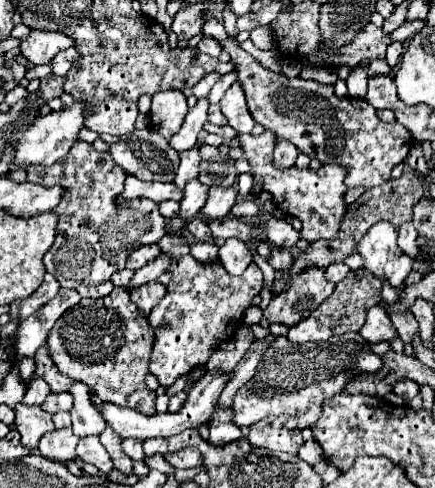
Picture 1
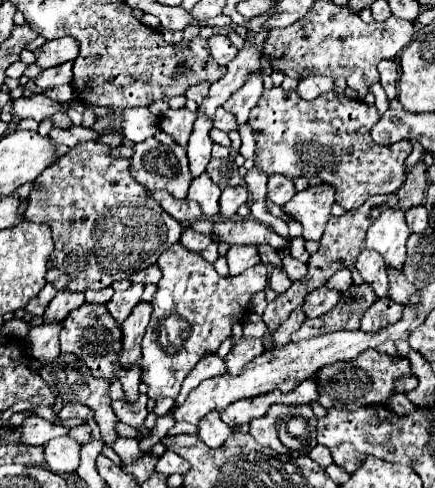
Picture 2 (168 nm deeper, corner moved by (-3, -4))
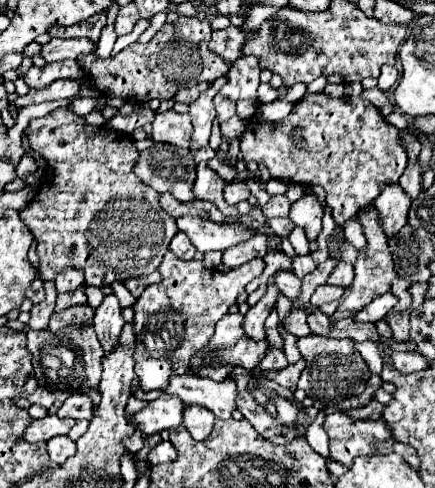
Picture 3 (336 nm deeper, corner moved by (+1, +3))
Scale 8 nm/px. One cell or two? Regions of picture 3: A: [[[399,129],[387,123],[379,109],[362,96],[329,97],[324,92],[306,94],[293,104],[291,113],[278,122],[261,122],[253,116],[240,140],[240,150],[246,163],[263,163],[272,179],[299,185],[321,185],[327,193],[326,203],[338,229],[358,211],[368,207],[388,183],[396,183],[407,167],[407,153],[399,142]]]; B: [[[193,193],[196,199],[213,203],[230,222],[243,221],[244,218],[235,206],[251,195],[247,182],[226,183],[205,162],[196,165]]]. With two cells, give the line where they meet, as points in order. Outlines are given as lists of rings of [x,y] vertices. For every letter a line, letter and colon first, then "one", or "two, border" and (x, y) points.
A: one
B: two, border (226, 183), (223, 190), (223, 198), (234, 206)

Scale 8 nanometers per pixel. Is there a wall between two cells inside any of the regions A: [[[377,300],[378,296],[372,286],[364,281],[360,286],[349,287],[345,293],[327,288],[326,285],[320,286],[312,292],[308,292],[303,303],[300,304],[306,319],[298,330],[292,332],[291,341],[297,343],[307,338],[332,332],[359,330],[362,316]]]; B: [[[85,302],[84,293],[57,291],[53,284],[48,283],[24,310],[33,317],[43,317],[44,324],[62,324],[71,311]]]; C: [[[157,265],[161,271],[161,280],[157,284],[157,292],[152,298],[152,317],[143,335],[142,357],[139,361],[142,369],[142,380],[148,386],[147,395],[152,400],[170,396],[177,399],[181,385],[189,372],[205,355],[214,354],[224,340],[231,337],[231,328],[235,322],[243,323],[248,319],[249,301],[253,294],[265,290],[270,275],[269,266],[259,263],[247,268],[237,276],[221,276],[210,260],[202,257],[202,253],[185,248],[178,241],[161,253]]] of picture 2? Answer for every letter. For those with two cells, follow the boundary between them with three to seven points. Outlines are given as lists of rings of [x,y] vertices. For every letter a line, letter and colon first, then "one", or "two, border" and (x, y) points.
A: two, border (342, 293), (333, 307), (317, 317), (306, 318)
B: two, border (57, 291), (46, 305), (43, 316)
C: one

